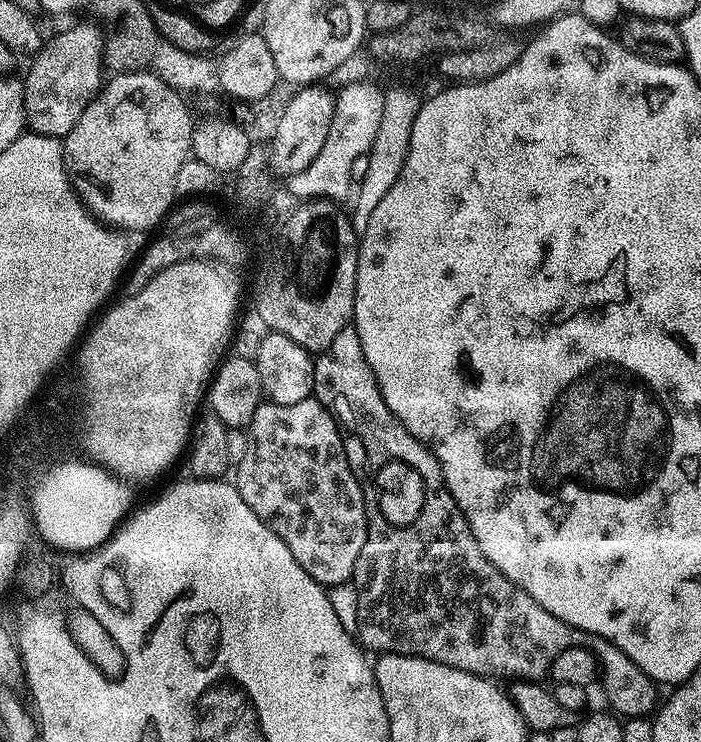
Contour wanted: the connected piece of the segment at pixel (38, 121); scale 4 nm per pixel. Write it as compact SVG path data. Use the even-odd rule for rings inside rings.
M76 24L65 32L49 39L36 53L28 73L22 76L24 82L24 114L26 124L35 135L63 138L82 118L89 102L102 87L102 53L104 41L99 27Z

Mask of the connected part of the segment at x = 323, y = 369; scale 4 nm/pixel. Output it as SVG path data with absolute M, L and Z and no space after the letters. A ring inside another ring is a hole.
M349 326L338 330L334 342L330 342L328 349L315 357L312 366L312 396L319 404L326 406L332 411L333 416L336 417L336 423L340 425L340 431L344 433L344 449L346 450L348 465L357 480L359 480L361 490L364 491L364 509L368 515L368 537L366 538L366 546L362 546L362 554L358 554L358 562L354 566L354 574L352 575L351 582L357 588L358 592L358 618L355 635L358 637L359 643L369 653L417 656L418 658L426 658L430 662L438 662L442 666L454 666L454 670L466 670L475 676L486 676L489 678L505 676L508 682L519 682L522 680L536 682L541 679L539 676L547 677L551 673L554 658L558 658L558 654L562 654L562 650L566 650L567 648L589 648L592 655L598 661L598 672L602 677L602 684L604 680L604 696L608 699L609 704L607 704L607 707L617 717L647 717L657 707L657 685L626 653L618 650L618 646L614 646L609 640L602 639L598 634L590 634L589 632L572 628L566 622L562 622L562 618L554 618L554 614L550 614L550 610L542 610L542 606L538 606L538 602L534 602L534 598L530 598L530 594L526 594L526 590L522 590L514 582L510 582L510 578L506 578L500 573L498 566L494 566L494 562L490 562L490 558L486 558L486 554L482 554L482 546L478 546L478 538L474 538L474 530L470 530L470 526L466 522L466 518L462 514L458 502L454 502L450 490L444 485L444 475L440 469L440 463L436 460L436 455L422 441L414 438L414 434L410 434L410 430L406 430L406 426L402 426L402 422L393 414L390 406L386 406L386 402L382 398L382 390L374 378L374 370L370 370L370 366L366 362L366 354L362 350L362 338L358 338L355 327ZM398 460L410 460L412 466L414 466L414 470L418 470L422 478L424 498L422 498L422 506L418 508L416 516L386 516L384 510L382 510L382 500L380 500L380 488L382 488L380 486L380 478L382 476L380 476L380 468L388 468L388 466L396 464Z

